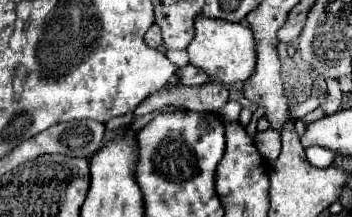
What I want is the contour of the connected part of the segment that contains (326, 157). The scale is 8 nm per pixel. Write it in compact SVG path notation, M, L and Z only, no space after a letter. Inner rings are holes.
M311 146L305 150L307 152L307 160L317 166L317 168L325 168L325 166L331 166L333 160L335 160L335 154L327 148L321 148L321 146Z

